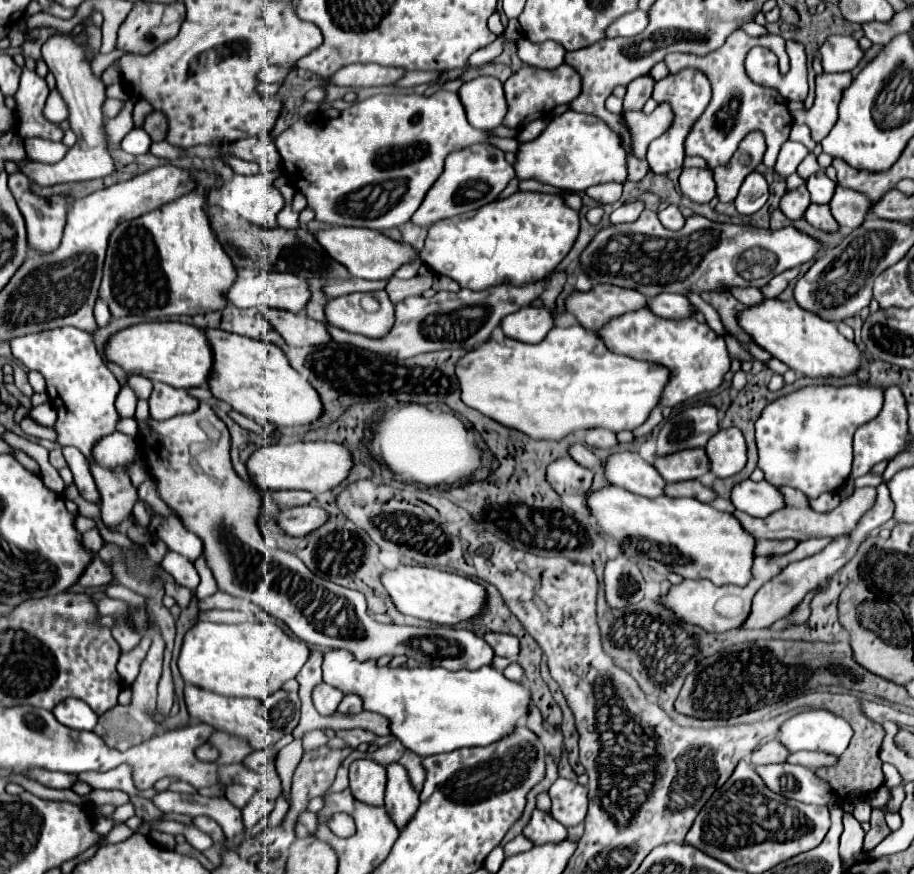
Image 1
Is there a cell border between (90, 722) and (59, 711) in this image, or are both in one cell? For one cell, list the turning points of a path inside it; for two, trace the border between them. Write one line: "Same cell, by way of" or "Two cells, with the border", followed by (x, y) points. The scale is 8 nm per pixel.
Same cell, by way of (64, 718)

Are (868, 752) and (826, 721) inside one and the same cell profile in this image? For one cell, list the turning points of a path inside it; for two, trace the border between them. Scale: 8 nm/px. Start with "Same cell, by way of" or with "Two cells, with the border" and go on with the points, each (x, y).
Two cells, with the border (811, 709), (824, 709), (832, 712), (832, 714), (844, 718), (852, 727), (853, 736), (850, 745), (840, 756)

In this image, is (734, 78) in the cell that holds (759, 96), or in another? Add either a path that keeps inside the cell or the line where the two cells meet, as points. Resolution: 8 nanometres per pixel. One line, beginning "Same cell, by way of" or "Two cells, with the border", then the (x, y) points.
Same cell, by way of (749, 88)

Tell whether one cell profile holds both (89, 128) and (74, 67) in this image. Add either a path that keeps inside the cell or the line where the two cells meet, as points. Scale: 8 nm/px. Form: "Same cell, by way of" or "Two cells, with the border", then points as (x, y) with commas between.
Same cell, by way of (86, 116)

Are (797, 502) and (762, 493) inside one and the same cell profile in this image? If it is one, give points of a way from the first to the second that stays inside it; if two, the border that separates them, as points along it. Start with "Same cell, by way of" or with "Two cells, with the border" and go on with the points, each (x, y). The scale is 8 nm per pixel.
Two cells, with the border (736, 510), (760, 518), (765, 518), (777, 512), (785, 504), (785, 499), (783, 499), (778, 487)

